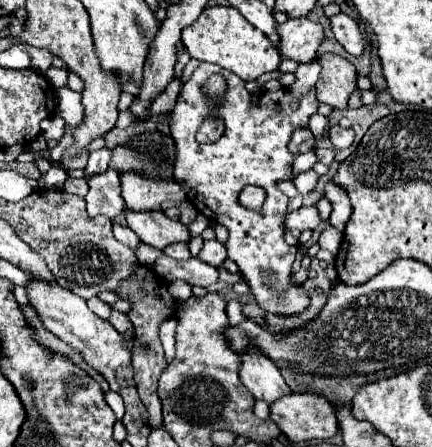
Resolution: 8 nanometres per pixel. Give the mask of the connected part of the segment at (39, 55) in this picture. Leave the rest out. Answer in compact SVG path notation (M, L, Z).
M24 44L31 57L30 67L40 74L46 74L46 70L52 66L52 54L48 50L36 50L32 46Z

